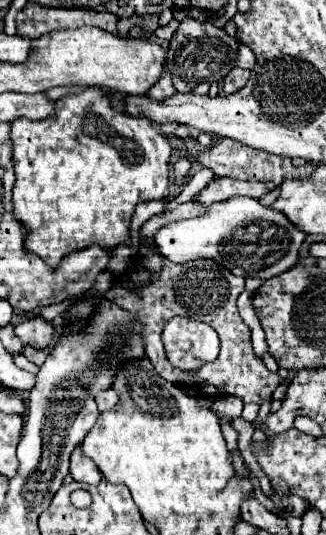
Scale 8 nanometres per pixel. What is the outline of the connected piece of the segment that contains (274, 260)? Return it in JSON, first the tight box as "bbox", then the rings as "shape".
{"bbox":[156,197,306,281],"shape":[[[236,197],[226,199],[224,203],[214,203],[208,215],[182,219],[162,227],[156,233],[156,239],[160,253],[170,261],[212,257],[234,275],[248,275],[266,281],[290,271],[298,263],[298,251],[306,239],[306,233],[300,231],[284,213],[260,205],[258,199]]]}

